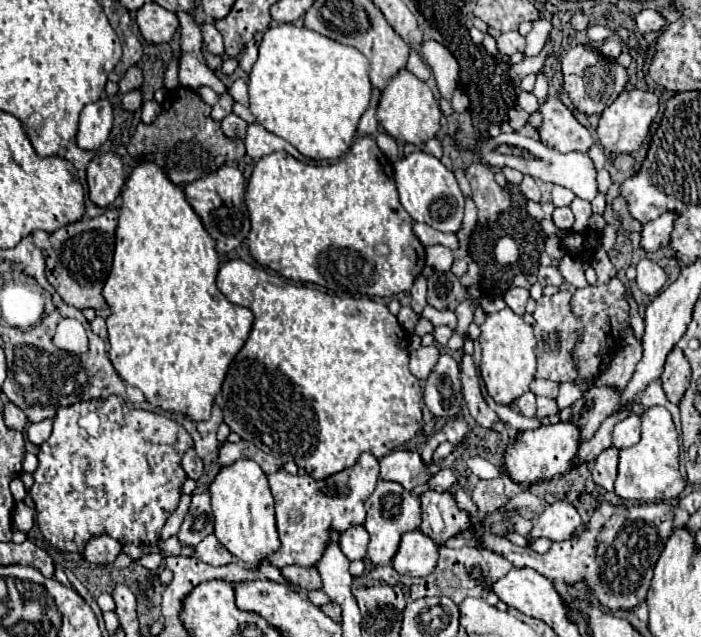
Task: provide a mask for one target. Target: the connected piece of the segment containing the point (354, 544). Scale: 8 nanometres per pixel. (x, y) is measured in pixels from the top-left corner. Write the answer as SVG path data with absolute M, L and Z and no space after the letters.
M357 525L357 527L349 527L343 535L341 535L341 551L351 559L363 559L365 557L365 551L367 551L367 545L369 545L369 533L365 533L365 527L363 525Z

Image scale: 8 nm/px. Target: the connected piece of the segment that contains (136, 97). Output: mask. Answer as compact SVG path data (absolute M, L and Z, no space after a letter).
M139 91L125 93L123 99L121 99L121 107L123 107L125 111L135 111L139 105L141 105L141 93L139 93Z

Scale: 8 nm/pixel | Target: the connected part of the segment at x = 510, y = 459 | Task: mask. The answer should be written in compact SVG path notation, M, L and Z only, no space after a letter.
M569 421L545 425L545 427L539 427L533 431L523 431L517 435L515 443L507 445L507 449L505 449L505 455L503 455L505 471L511 481L523 483L523 485L547 481L547 479L553 479L555 475L563 475L571 469L577 449L579 449L579 429Z

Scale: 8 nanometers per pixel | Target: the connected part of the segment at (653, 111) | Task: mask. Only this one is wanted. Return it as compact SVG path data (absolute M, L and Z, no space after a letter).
M631 89L623 91L603 113L597 125L597 137L599 143L611 151L611 153L633 153L641 147L645 141L649 127L657 115L659 109L659 97L651 91L641 91L641 89Z

